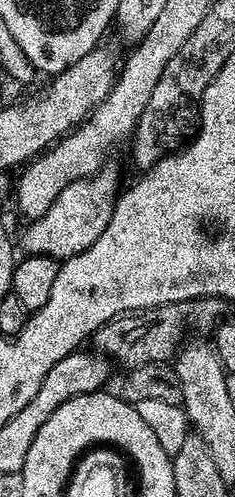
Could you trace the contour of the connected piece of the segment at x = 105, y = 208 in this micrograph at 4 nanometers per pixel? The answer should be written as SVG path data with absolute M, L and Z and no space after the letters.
M111 164L104 165L99 173L90 178L82 178L61 188L61 196L53 200L51 207L40 218L30 219L26 223L27 227L23 230L24 251L60 260L85 252L85 248L89 248L89 244L93 244L97 236L105 232L120 193L119 174Z

